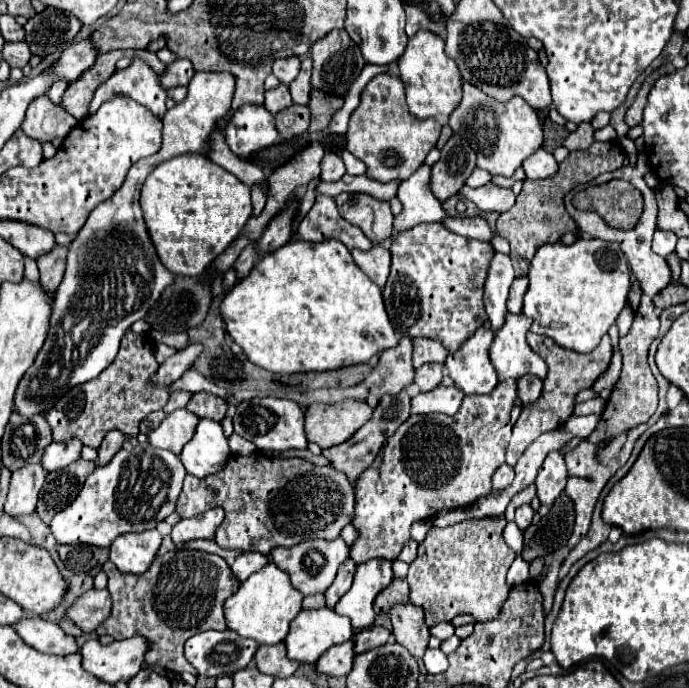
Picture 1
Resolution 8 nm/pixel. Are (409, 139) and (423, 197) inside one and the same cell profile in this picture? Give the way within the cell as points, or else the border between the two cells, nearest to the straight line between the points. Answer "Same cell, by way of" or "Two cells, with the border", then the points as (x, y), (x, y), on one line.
Two cells, with the border (399, 183), (406, 181), (407, 179), (409, 179), (409, 177), (412, 177), (413, 173), (416, 173), (424, 164)

